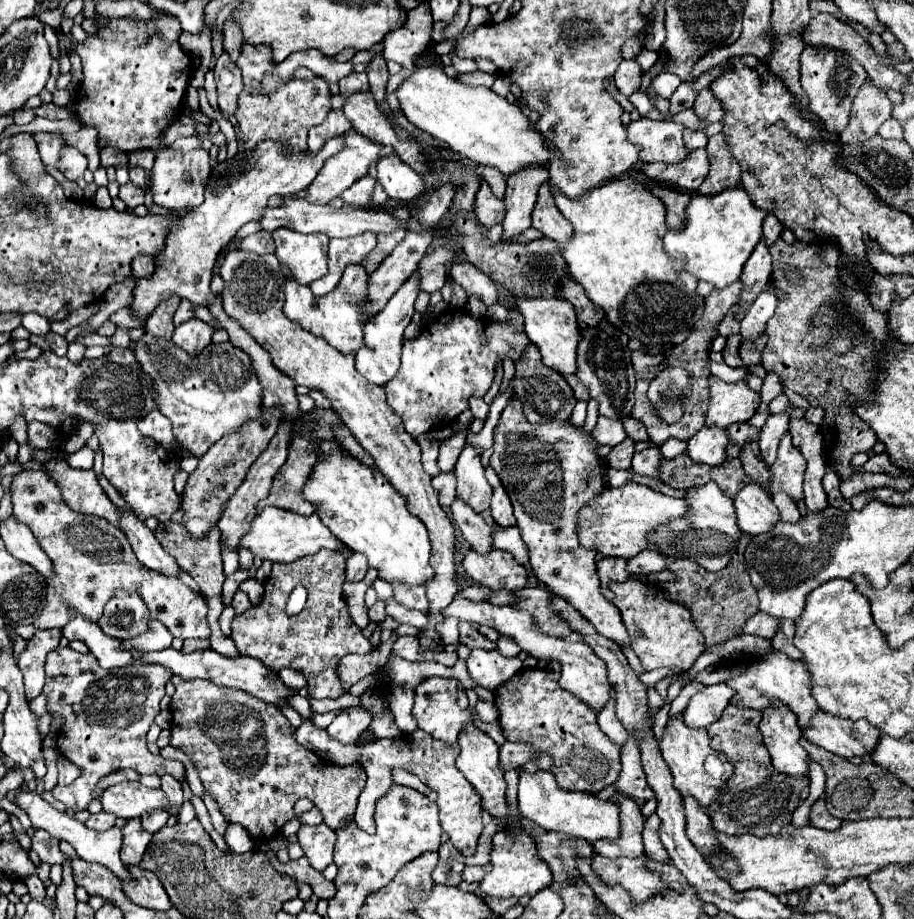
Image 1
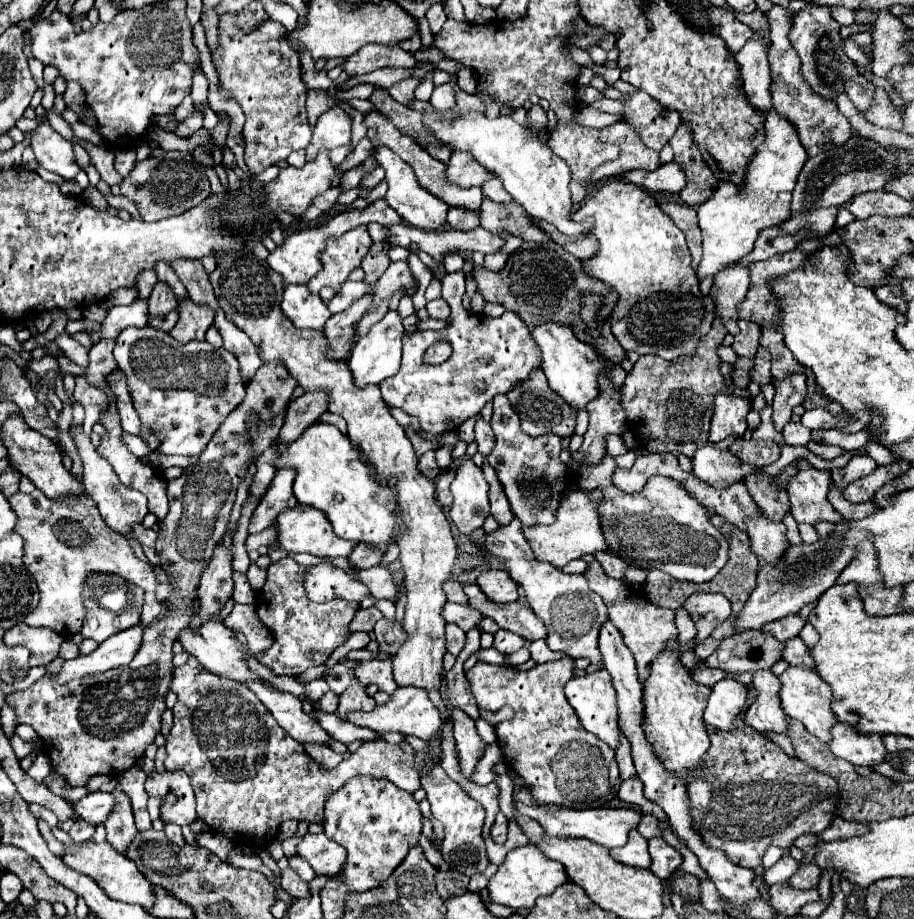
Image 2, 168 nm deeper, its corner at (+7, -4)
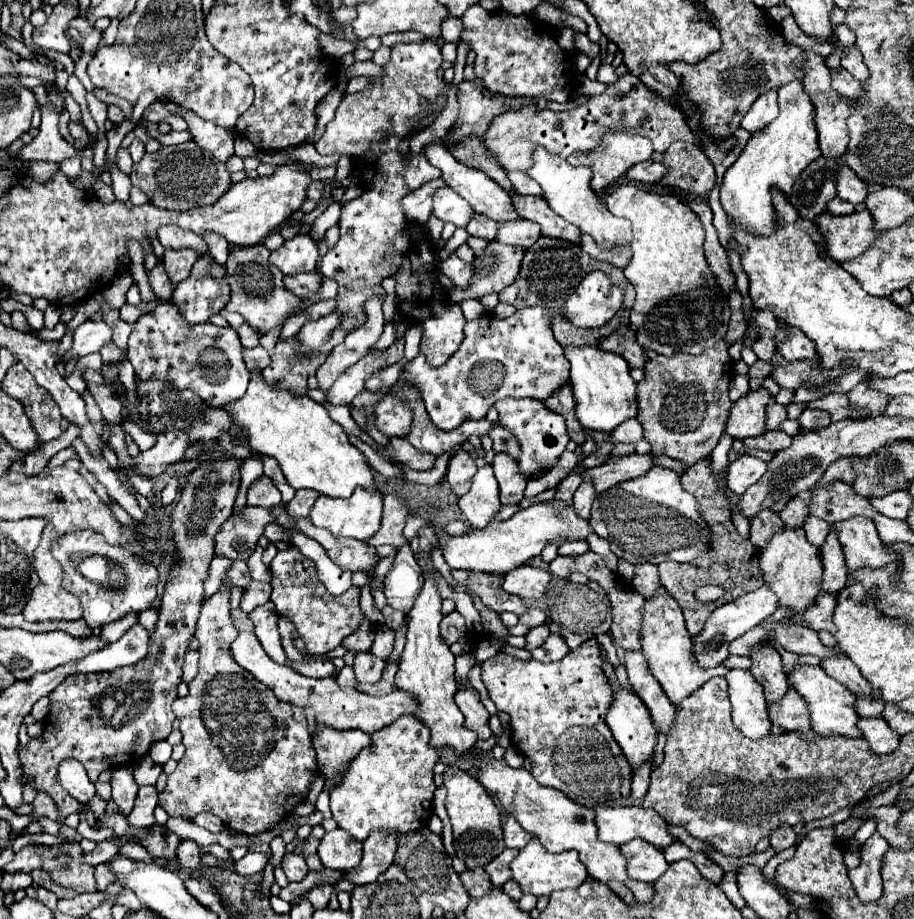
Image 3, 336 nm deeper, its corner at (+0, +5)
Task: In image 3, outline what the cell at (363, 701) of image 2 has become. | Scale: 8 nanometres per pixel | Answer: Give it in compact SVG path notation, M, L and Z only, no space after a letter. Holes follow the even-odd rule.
M357 652L353 672L361 684L367 684L367 682L375 684L381 680L383 666L385 666L385 662L381 658L373 656L371 652Z

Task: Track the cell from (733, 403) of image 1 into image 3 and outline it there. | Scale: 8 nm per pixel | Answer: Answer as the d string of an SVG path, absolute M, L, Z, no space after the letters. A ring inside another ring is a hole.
M765 388L749 392L745 398L737 400L731 408L725 432L733 438L755 438L767 432L767 404L771 394Z

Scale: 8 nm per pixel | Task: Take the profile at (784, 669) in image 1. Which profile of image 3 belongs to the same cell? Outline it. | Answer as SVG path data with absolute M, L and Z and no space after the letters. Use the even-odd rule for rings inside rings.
M803 664L789 676L789 682L807 702L811 726L815 732L819 732L819 734L845 734L851 738L861 738L861 734L857 730L859 714L855 710L855 702L857 702L855 694L849 692L843 684L839 684L835 678L825 674L825 670L821 666Z

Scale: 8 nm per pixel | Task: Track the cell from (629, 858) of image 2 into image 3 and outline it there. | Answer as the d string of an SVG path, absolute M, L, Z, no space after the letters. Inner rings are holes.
M641 838L623 844L619 850L627 858L629 878L639 882L655 882L669 866L663 852Z

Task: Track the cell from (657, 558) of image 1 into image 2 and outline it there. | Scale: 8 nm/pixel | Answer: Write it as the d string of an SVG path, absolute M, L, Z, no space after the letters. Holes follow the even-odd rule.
M598 553L596 561L600 561L600 565L606 571L606 575L624 581L624 575L626 575L626 569L628 569L628 563L624 563L624 559L620 559L614 553Z

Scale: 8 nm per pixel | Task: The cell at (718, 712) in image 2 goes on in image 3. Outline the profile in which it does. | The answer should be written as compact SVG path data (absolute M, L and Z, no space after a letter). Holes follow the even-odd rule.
M731 670L731 674L727 674L727 682L735 728L739 728L747 738L767 738L773 722L767 716L763 688L747 670Z

